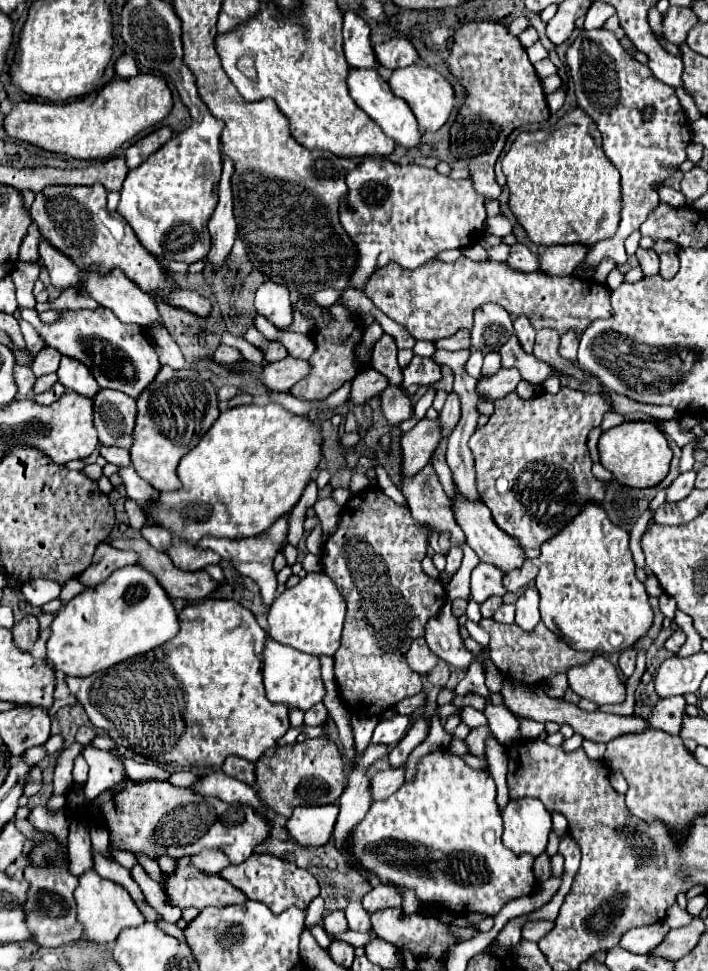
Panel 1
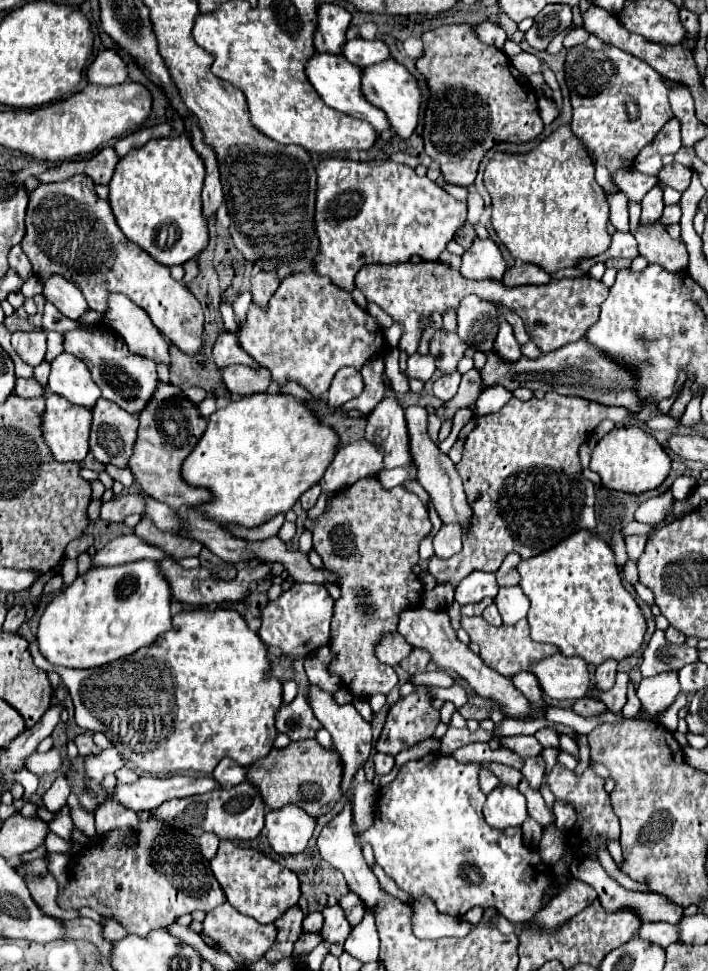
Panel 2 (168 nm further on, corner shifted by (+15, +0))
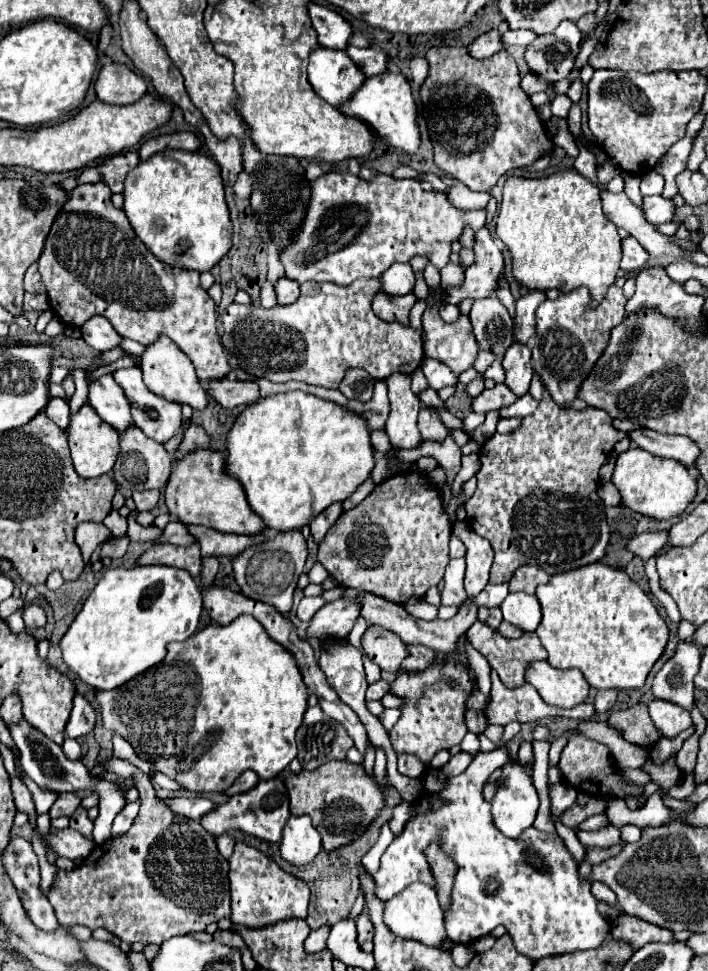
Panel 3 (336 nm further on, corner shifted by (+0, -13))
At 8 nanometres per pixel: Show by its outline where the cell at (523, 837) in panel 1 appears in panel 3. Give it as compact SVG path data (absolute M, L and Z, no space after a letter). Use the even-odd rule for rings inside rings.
M504 764L502 776L496 780L492 814L496 828L516 838L534 824L538 810L538 794L532 776L522 764Z

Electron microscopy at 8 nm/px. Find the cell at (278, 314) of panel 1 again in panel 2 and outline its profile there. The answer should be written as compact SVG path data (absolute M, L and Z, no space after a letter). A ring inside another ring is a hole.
M265 271L257 273L257 275L251 279L253 305L265 309L267 303L269 303L269 299L271 299L271 295L277 291L277 287L279 287L279 281L277 281L277 277L273 275L273 271L269 271L269 273L265 273Z

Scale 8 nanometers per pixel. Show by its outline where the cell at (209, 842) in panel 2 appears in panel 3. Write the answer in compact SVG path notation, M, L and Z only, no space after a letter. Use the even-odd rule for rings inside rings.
M224 834L224 836L218 836L216 838L216 844L218 844L218 850L224 858L230 858L232 856L232 850L234 850L234 838L230 834Z

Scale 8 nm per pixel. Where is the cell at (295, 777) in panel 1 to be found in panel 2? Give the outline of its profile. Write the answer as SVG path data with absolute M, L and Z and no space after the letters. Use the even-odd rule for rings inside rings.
M315 739L293 741L285 749L273 747L265 759L259 759L247 769L247 779L259 789L263 803L269 809L295 803L309 815L321 817L341 799L341 759L335 751L323 749Z

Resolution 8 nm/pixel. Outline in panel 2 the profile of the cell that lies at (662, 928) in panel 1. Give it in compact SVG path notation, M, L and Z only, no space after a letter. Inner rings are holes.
M649 921L649 923L641 925L637 937L639 939L649 939L649 943L665 949L667 945L677 941L677 925L669 925L665 921Z

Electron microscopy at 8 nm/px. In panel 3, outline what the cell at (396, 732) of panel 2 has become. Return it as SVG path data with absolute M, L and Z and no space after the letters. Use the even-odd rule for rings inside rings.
M434 660L424 672L398 672L396 680L390 684L390 694L404 700L400 706L400 718L390 730L390 740L396 752L412 752L424 762L430 762L432 756L446 748L460 744L468 732L464 714L466 700L476 690L476 682L470 676L470 670L454 660Z

